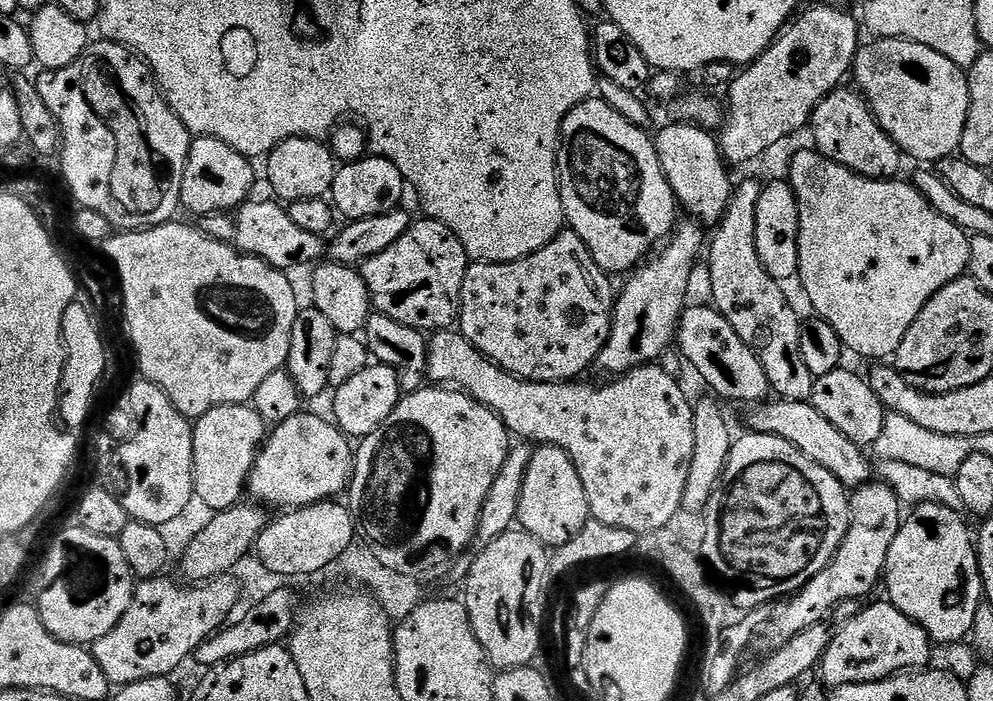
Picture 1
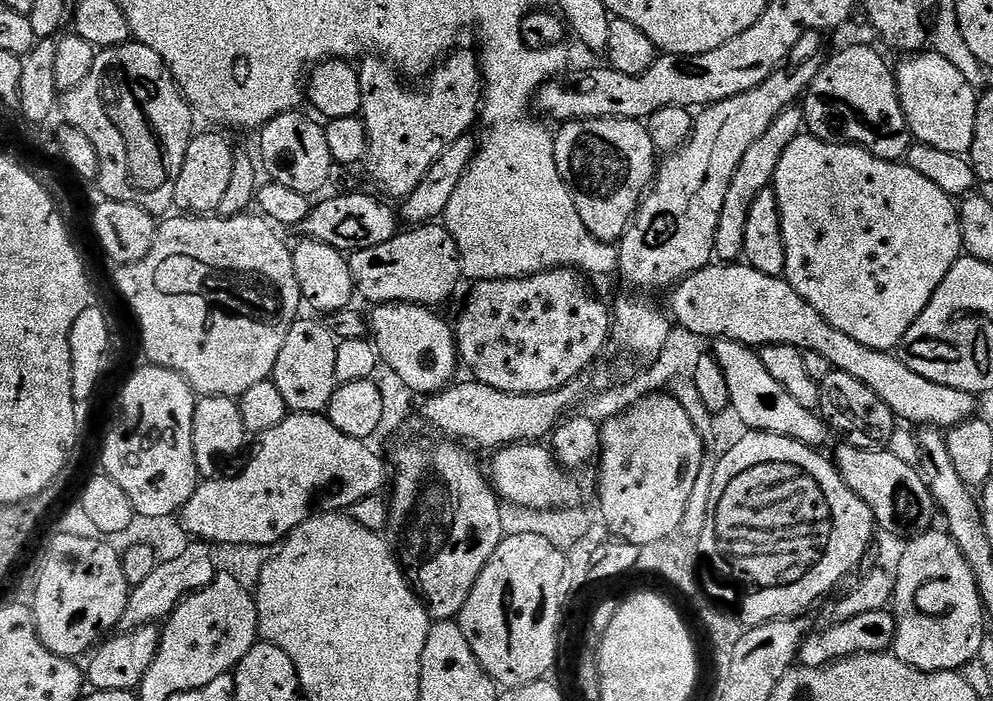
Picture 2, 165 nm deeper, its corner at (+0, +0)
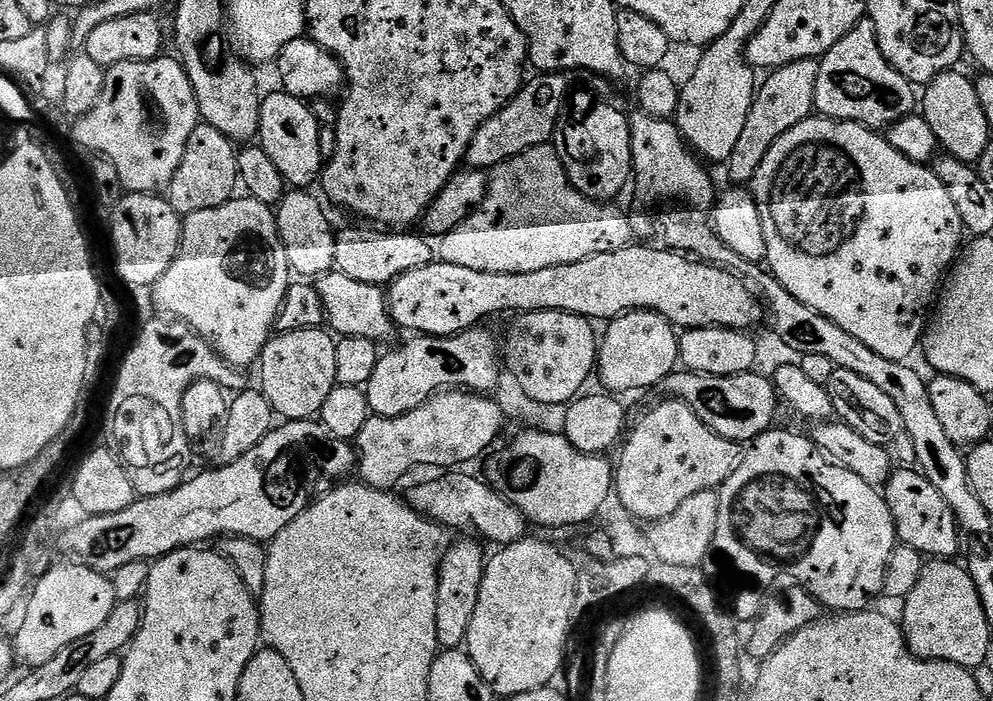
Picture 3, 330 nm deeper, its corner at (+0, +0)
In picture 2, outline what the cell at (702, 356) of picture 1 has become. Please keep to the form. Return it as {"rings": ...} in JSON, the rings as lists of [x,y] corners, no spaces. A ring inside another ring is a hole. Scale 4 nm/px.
{"rings":[[[717,340],[714,348],[718,366],[722,366],[722,374],[726,378],[726,386],[730,386],[730,405],[738,410],[738,415],[748,430],[785,436],[817,450],[825,447],[823,444],[828,440],[829,425],[813,409],[796,401],[767,372],[757,349],[736,340]]]}

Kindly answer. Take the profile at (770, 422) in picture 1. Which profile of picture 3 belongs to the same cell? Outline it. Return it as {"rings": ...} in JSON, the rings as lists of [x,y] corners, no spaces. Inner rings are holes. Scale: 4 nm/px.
{"rings":[[[900,466],[893,471],[892,477],[882,489],[884,501],[890,506],[890,514],[894,517],[894,526],[896,527],[896,539],[901,545],[912,547],[920,552],[924,558],[952,558],[955,552],[960,548],[962,533],[959,524],[956,522],[954,510],[946,506],[946,498],[930,486],[930,482],[915,467]]]}

